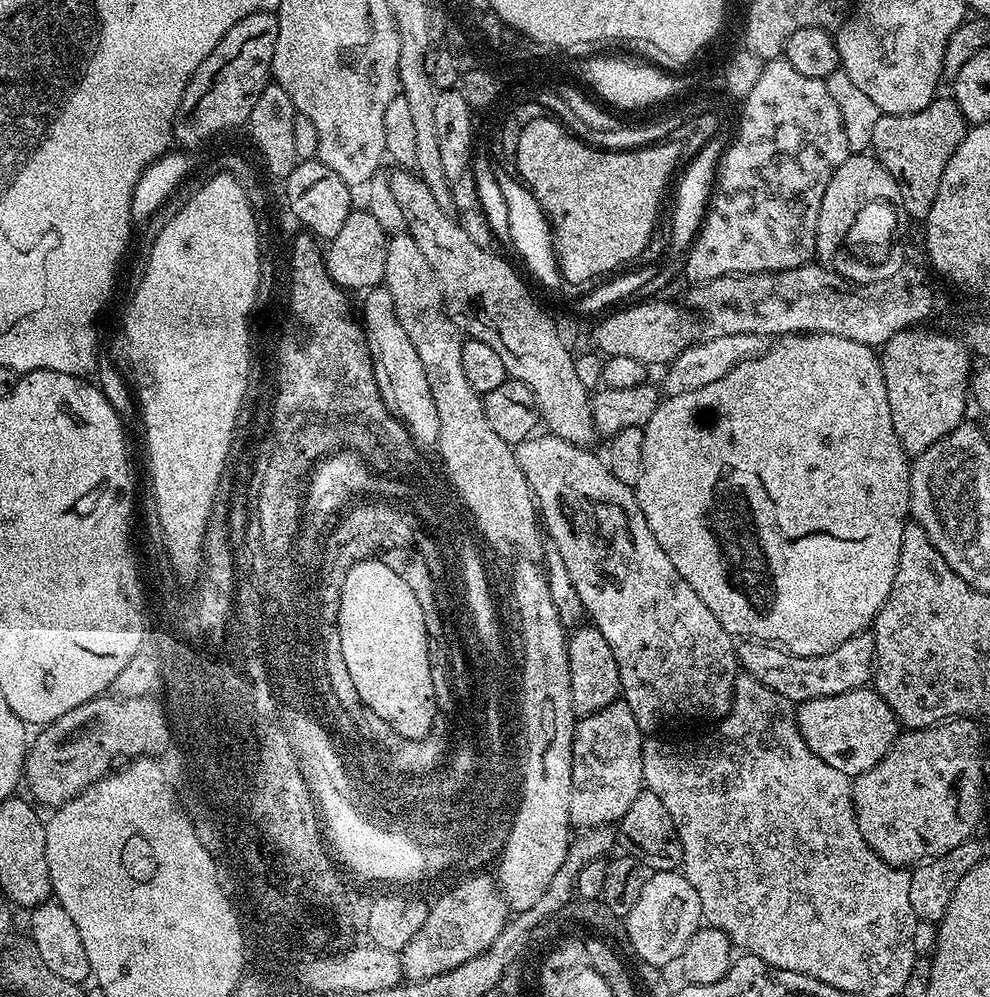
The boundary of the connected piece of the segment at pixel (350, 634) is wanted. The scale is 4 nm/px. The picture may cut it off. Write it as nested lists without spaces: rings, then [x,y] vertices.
[[[380,558],[357,559],[353,567],[345,571],[344,588],[344,649],[352,677],[360,684],[360,692],[377,707],[384,720],[392,720],[402,730],[416,732],[421,727],[430,728],[426,720],[434,719],[435,706],[428,653],[430,624],[423,616],[413,591]]]

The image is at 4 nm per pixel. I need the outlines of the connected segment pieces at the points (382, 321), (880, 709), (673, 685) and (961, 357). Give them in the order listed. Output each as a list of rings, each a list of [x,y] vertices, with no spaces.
[[[377,286],[367,289],[362,299],[362,327],[364,337],[368,339],[368,353],[372,359],[374,378],[378,382],[382,402],[390,410],[390,414],[401,421],[413,444],[424,450],[428,447],[431,449],[436,443],[440,429],[438,410],[434,407],[434,398],[430,394],[430,382],[426,382],[426,370],[410,343],[406,330],[402,330],[398,314],[394,314],[394,298],[390,298],[387,288]]]
[[[868,686],[855,688],[846,694],[804,701],[796,708],[796,725],[800,727],[806,746],[810,746],[810,750],[814,750],[814,754],[818,754],[818,758],[822,758],[826,766],[834,766],[834,770],[846,774],[849,778],[855,778],[870,770],[870,766],[874,766],[892,749],[898,735],[896,715],[890,710],[890,706],[886,706],[881,696]]]
[[[533,434],[522,443],[515,445],[516,461],[536,501],[543,531],[546,533],[547,539],[548,536],[552,539],[549,540],[551,547],[556,548],[558,554],[562,554],[562,562],[566,564],[566,574],[570,574],[570,582],[574,582],[574,590],[582,602],[585,613],[590,617],[590,620],[592,616],[591,623],[600,631],[602,638],[606,638],[606,642],[610,642],[610,650],[614,650],[614,662],[618,662],[618,674],[620,675],[620,691],[623,700],[627,702],[634,714],[634,722],[638,722],[641,732],[652,734],[655,733],[652,732],[655,728],[662,727],[667,720],[712,720],[711,722],[723,720],[732,708],[732,695],[738,675],[734,638],[724,629],[722,622],[718,622],[718,618],[714,618],[714,614],[710,614],[710,610],[706,610],[706,602],[702,602],[702,598],[698,598],[698,594],[694,594],[694,590],[690,590],[690,586],[684,581],[682,574],[678,574],[678,570],[674,570],[674,562],[670,562],[670,558],[666,558],[666,550],[662,550],[662,546],[658,546],[658,538],[654,538],[654,534],[650,534],[650,526],[646,526],[646,518],[638,506],[635,491],[626,487],[622,482],[618,482],[618,478],[614,478],[614,474],[610,474],[607,463],[601,457],[599,460],[592,450],[579,448],[578,445],[566,442],[551,434],[540,435]]]
[[[916,326],[909,331],[894,334],[894,338],[885,342],[879,353],[882,374],[886,382],[886,402],[890,402],[890,418],[894,422],[894,434],[898,434],[900,445],[908,454],[924,452],[966,420],[964,396],[966,400],[966,381],[970,376],[970,368],[968,372],[970,352],[957,337],[956,341],[954,337],[947,336],[944,332],[923,332],[924,330],[923,327]]]

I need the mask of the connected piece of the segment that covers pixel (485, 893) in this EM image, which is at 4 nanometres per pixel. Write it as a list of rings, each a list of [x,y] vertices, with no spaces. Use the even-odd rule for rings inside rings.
[[[482,874],[465,875],[468,877],[461,884],[454,885],[449,892],[444,892],[436,901],[431,901],[421,929],[410,938],[410,942],[406,943],[404,950],[399,953],[401,970],[409,981],[428,979],[431,976],[454,970],[455,967],[482,954],[509,921],[510,909],[504,903],[504,896],[499,890],[497,881],[493,877],[491,880],[488,876],[478,875]]]

